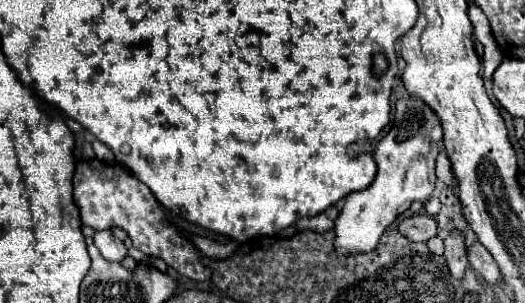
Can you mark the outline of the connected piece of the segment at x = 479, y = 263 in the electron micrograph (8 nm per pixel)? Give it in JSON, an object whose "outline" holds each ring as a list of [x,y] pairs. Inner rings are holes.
{"outline":[[[474,243],[468,247],[468,263],[472,269],[476,269],[486,279],[486,283],[490,283],[490,285],[502,283],[500,269],[484,245]]]}

